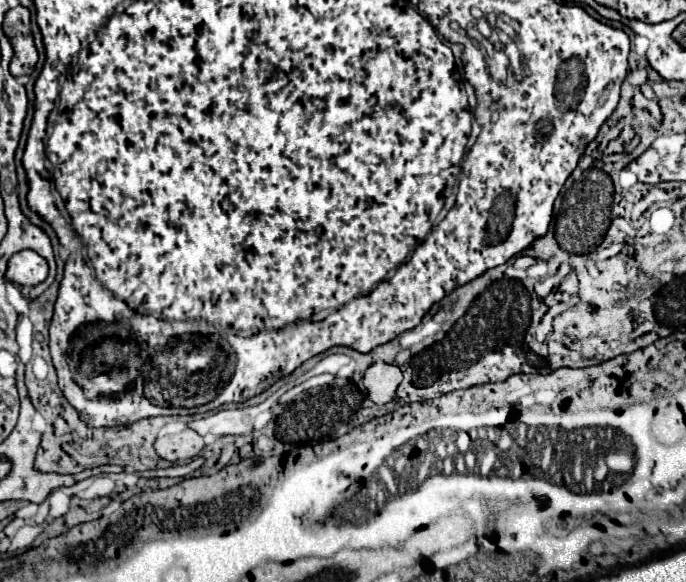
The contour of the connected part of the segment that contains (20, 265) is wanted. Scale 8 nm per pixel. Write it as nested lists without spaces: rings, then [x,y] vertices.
[[[24,250],[24,252],[16,252],[8,260],[4,278],[22,288],[32,288],[32,286],[38,286],[40,282],[44,282],[46,274],[48,274],[46,260],[32,250]]]

